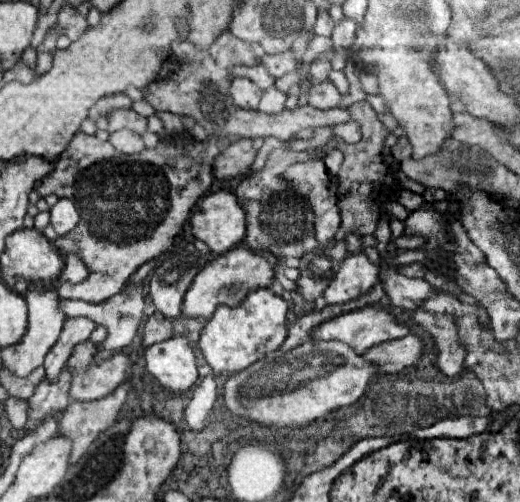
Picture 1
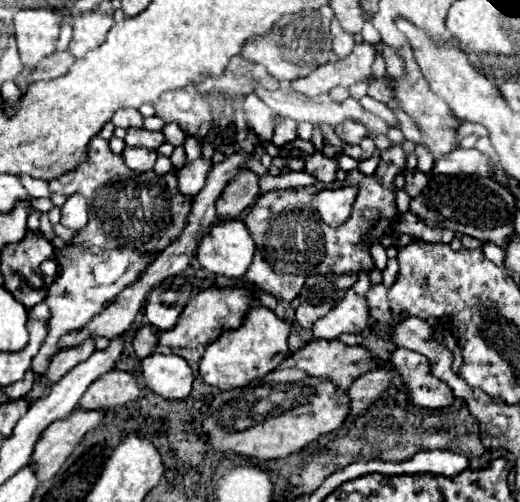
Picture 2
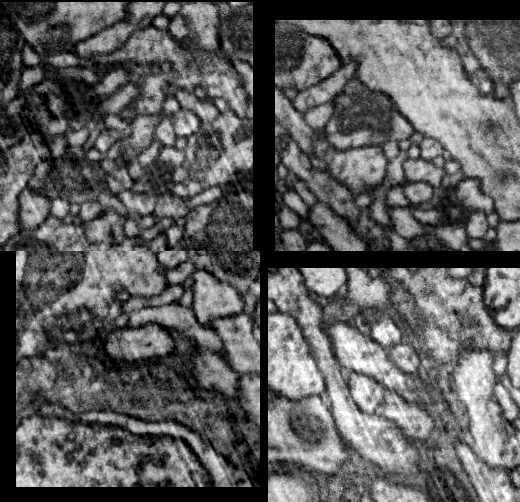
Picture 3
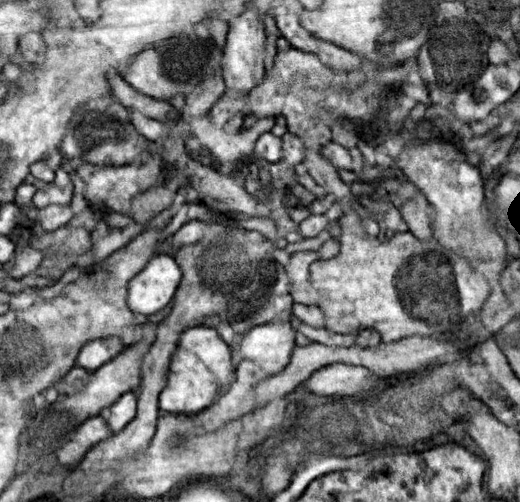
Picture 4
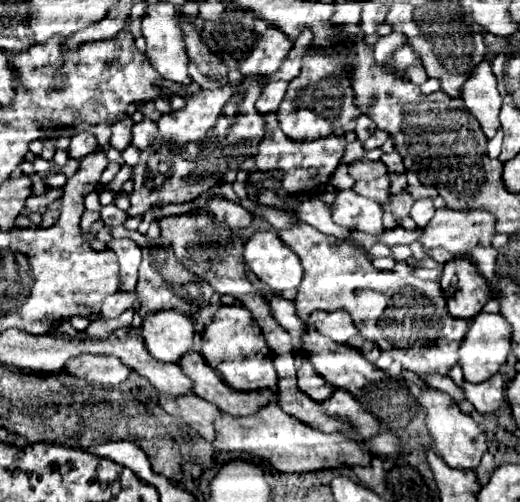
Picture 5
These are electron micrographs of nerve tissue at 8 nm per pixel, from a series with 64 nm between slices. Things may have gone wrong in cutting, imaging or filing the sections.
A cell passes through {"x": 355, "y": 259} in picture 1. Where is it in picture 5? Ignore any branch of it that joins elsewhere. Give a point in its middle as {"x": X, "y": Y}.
{"x": 167, "y": 334}

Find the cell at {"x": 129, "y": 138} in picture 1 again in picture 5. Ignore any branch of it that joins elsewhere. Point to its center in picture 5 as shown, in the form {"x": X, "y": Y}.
{"x": 377, "y": 190}

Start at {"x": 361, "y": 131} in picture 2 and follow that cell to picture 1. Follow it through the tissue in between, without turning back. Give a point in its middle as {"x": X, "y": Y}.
{"x": 325, "y": 96}

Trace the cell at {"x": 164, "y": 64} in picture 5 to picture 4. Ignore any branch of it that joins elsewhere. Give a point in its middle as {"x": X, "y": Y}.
{"x": 243, "y": 66}

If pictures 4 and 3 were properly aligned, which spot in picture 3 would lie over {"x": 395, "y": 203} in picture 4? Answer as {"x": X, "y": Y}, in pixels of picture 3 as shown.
{"x": 60, "y": 186}

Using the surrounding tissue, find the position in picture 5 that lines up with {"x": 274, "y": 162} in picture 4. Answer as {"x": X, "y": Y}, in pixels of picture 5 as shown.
{"x": 142, "y": 148}

